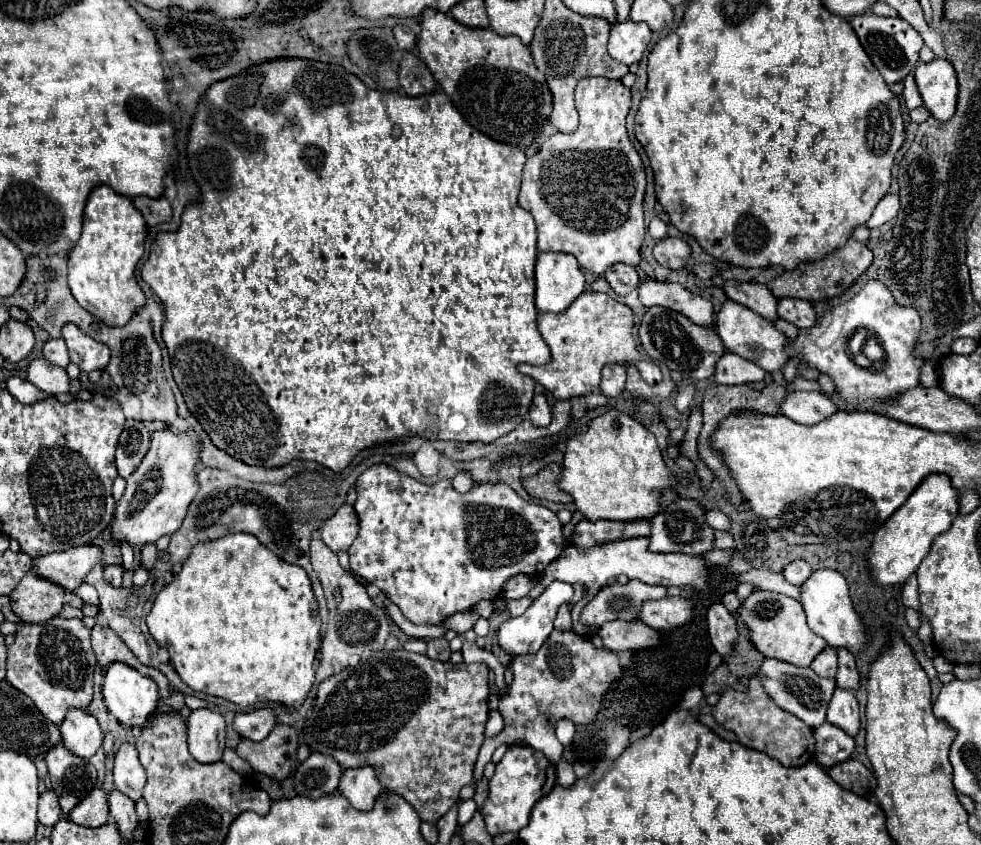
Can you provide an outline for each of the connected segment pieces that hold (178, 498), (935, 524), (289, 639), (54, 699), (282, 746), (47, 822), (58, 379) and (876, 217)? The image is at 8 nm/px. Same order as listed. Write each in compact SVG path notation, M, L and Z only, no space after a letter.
M165 426L151 434L151 446L139 464L137 472L127 478L123 498L117 502L115 518L111 524L113 538L127 540L129 544L143 548L147 542L157 542L165 534L173 534L183 524L187 508L199 492L195 464L201 458L201 440L193 428L177 432L173 426Z
M931 474L927 476L919 488L915 488L913 496L875 532L871 550L869 550L869 564L875 576L875 582L881 586L895 586L905 584L905 580L919 568L923 558L929 554L935 538L945 534L953 520L959 516L959 492L951 484L949 476L945 474Z
M229 534L225 538L219 538L219 540L211 540L211 542L201 542L197 544L189 558L183 562L183 568L181 572L173 578L173 582L169 582L157 596L155 596L155 602L153 602L153 608L151 612L147 614L147 626L149 626L149 632L151 636L155 638L155 642L159 646L165 646L167 652L169 652L169 658L171 658L171 664L175 666L177 674L181 676L181 680L197 690L197 692L205 692L205 694L211 694L211 696L219 696L219 698L225 698L241 708L245 706L253 706L257 702L279 702L279 704L285 704L289 710L297 708L303 704L305 696L309 694L313 682L315 682L315 662L317 662L317 650L319 650L319 616L317 616L317 600L313 596L313 590L311 590L311 582L305 574L303 568L297 568L293 564L287 564L285 560L273 556L273 552L269 552L255 536L249 536L249 534Z
M51 618L41 624L21 624L15 644L7 648L5 680L19 692L27 694L39 712L53 724L61 724L69 706L87 708L93 698L95 654L89 642L89 628L81 620Z
M279 724L265 740L253 742L241 738L235 752L251 764L255 772L267 774L275 780L283 780L295 766L299 748L299 736L293 726Z
M47 790L39 796L37 818L39 818L39 824L43 824L43 826L55 826L61 820L61 808L59 808L55 792Z
M33 358L27 366L27 380L51 394L65 394L69 390L69 376L59 366L45 358Z
M887 194L883 196L877 206L873 208L871 218L865 222L867 228L879 228L883 224L887 224L889 220L893 220L899 212L899 196L897 194Z

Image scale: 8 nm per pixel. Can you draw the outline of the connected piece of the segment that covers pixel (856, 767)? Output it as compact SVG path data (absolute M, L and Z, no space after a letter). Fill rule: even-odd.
M847 760L847 762L835 764L827 772L845 790L851 790L865 798L871 798L875 794L875 788L877 788L875 774L869 768L865 768L859 760Z

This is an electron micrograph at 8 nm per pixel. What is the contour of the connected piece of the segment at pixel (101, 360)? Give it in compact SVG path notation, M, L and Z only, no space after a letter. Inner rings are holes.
M65 324L61 336L67 342L71 362L77 364L81 370L103 370L109 364L109 348L83 334L75 324Z

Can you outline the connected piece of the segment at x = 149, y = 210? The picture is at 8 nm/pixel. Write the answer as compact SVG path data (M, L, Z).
M137 196L137 198L133 198L133 204L145 216L149 226L171 220L171 206L169 206L169 200L165 196L159 196L159 198Z

